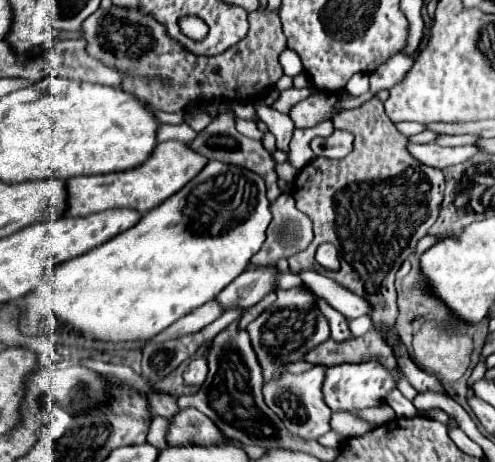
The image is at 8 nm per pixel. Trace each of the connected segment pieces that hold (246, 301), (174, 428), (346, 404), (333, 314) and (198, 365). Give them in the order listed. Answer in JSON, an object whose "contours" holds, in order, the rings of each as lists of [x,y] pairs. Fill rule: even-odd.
{"contours":[[[[249,266],[245,274],[237,276],[219,296],[217,302],[225,302],[225,308],[233,306],[255,306],[263,296],[275,292],[277,288],[293,288],[299,286],[301,278],[291,274],[291,270],[279,272],[277,266]]],[[[185,408],[171,418],[171,426],[167,432],[167,440],[171,446],[181,444],[217,444],[227,440],[221,430],[199,410]]],[[[377,360],[361,362],[361,364],[341,364],[327,368],[327,378],[323,386],[323,396],[327,406],[333,412],[357,412],[363,408],[383,406],[387,394],[395,388],[395,380]]],[[[317,298],[317,306],[319,306],[319,310],[323,310],[323,316],[329,322],[330,338],[341,342],[351,337],[348,320],[340,312],[337,312],[321,298]]],[[[195,358],[191,360],[191,366],[185,370],[185,384],[201,384],[207,376],[207,360]]]]}

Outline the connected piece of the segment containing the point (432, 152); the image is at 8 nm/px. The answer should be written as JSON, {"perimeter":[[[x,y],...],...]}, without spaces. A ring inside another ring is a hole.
{"perimeter":[[[411,144],[409,152],[419,160],[425,162],[429,166],[437,166],[437,168],[445,168],[451,164],[459,164],[463,160],[469,160],[473,154],[479,152],[477,146],[457,146],[457,148],[443,148],[439,144],[425,144],[425,146],[417,146]]]}

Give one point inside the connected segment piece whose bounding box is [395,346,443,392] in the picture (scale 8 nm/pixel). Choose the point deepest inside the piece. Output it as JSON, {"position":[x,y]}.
{"position":[420,380]}

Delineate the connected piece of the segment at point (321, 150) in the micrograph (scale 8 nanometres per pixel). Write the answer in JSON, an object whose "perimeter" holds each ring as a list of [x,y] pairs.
{"perimeter":[[[335,130],[329,138],[317,137],[313,139],[315,156],[326,158],[345,158],[353,148],[353,134]]]}

